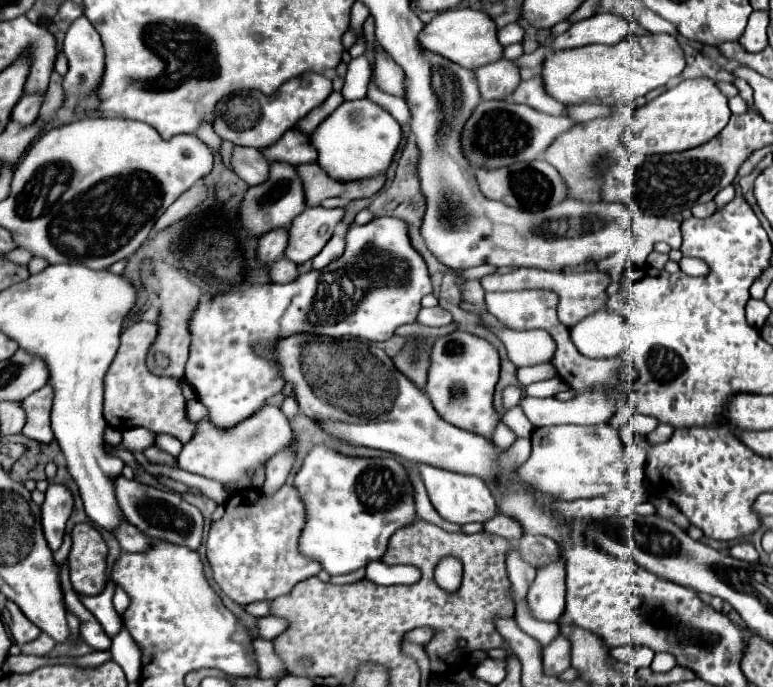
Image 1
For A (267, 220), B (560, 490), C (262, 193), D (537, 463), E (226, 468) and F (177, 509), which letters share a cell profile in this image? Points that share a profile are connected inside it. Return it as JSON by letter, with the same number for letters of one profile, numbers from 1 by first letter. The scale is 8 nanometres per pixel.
{"A":1,"B":2,"C":1,"D":2,"E":3,"F":4}

